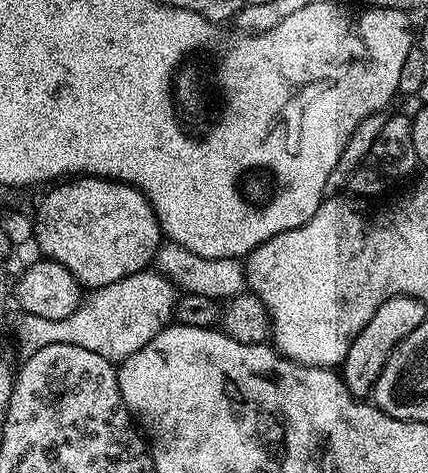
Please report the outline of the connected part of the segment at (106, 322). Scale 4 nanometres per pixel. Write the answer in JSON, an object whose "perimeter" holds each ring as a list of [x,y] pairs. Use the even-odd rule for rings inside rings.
{"perimeter":[[[155,269],[139,270],[134,276],[114,280],[114,284],[95,287],[78,309],[66,320],[42,320],[42,316],[21,313],[20,350],[27,356],[50,344],[74,344],[90,352],[98,352],[113,364],[125,362],[134,352],[146,348],[154,336],[173,321],[178,291],[170,279]]]}

